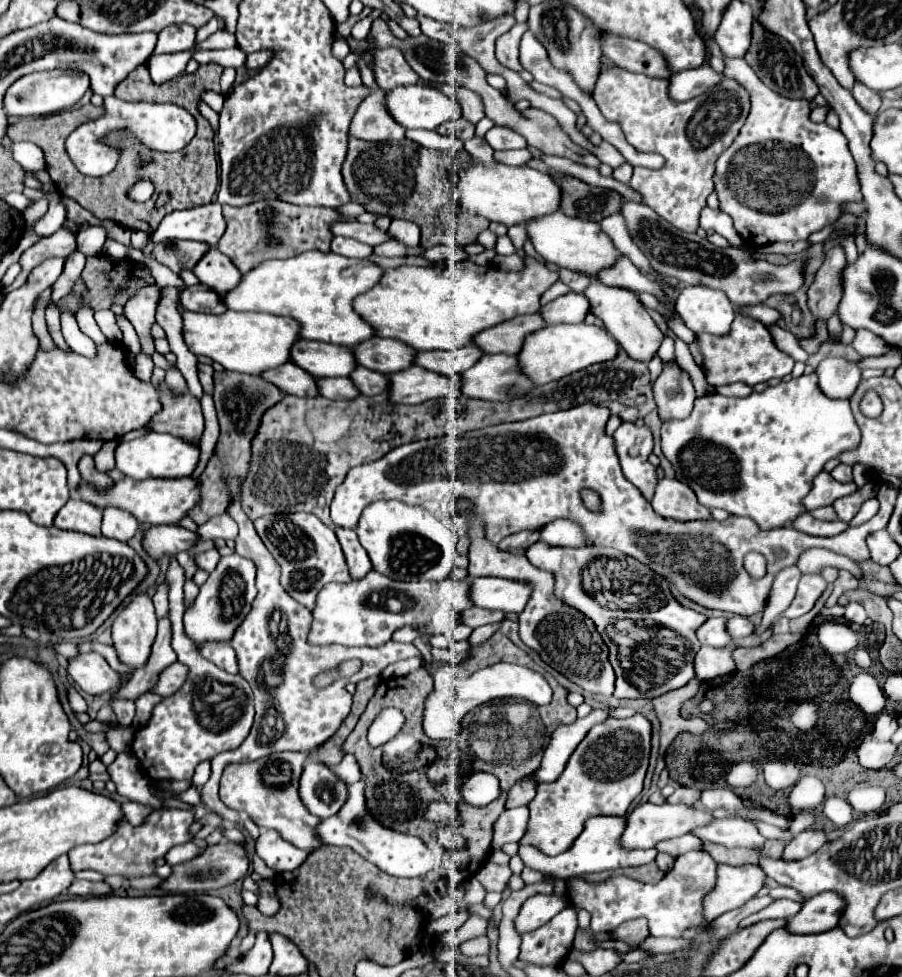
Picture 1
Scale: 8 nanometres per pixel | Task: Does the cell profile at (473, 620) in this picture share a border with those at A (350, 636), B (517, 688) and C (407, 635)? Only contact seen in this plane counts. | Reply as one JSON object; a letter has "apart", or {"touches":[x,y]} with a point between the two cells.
{"A":{"touches":[465,610]},"B":"apart","C":"apart"}

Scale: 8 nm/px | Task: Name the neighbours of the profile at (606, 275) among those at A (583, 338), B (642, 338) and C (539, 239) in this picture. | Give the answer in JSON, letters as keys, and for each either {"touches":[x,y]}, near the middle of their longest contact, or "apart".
{"A":"apart","B":{"touches":[615,286]},"C":{"touches":[606,267]}}

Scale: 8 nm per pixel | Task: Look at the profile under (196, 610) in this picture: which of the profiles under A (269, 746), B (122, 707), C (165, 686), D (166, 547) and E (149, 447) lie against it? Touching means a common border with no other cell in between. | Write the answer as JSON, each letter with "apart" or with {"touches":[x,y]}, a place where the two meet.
{"A":{"touches":[255,587]},"B":"apart","C":"apart","D":"apart","E":"apart"}

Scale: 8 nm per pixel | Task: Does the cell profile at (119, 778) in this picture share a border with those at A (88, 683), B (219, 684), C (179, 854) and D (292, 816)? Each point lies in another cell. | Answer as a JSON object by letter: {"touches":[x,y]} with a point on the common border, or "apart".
{"A":"apart","B":{"touches":[139,764]},"C":"apart","D":"apart"}

